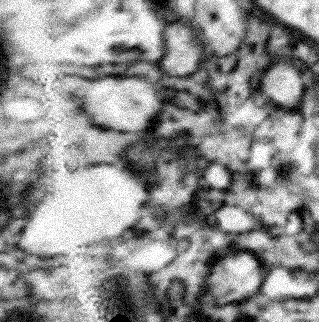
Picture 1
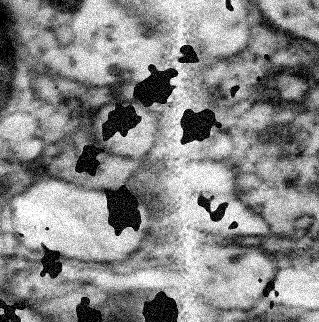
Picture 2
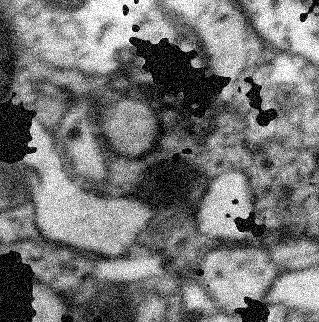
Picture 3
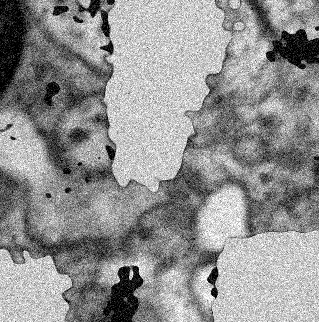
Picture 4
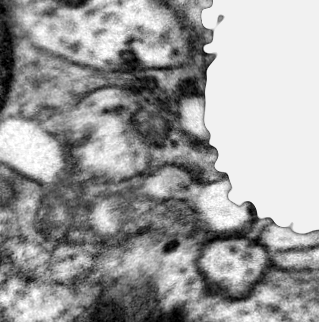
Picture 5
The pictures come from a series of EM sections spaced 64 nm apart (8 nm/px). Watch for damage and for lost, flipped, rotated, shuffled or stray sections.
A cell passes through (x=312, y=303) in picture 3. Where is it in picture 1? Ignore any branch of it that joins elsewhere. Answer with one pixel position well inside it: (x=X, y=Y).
(x=282, y=283)

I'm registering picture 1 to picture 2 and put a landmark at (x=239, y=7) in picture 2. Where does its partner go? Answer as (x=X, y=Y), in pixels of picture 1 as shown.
(x=239, y=8)

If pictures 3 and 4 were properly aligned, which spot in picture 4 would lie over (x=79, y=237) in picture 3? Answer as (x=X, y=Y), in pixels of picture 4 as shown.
(x=78, y=231)

